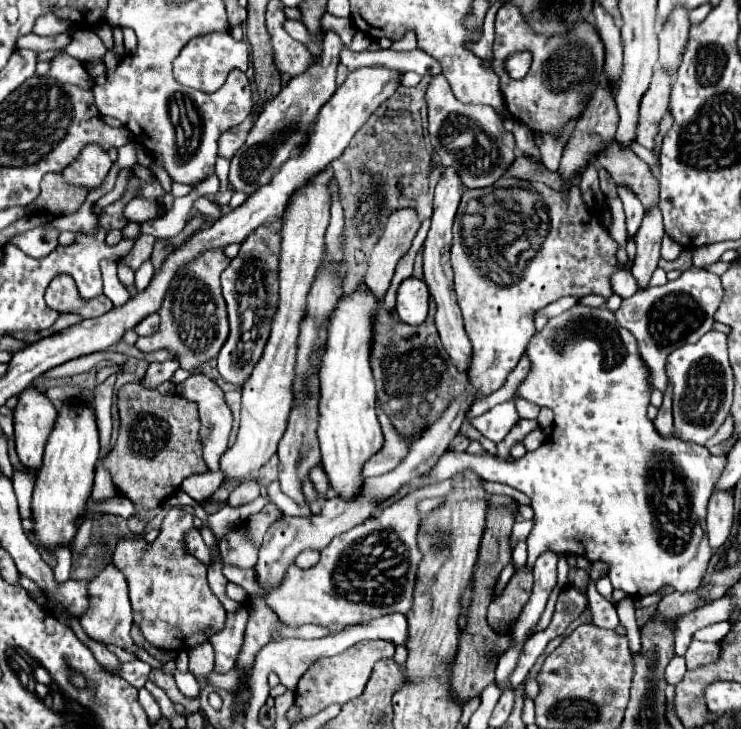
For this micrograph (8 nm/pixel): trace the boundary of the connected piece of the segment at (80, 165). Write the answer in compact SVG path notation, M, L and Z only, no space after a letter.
M85 146L85 150L81 150L81 154L77 156L77 162L73 162L73 166L67 166L63 170L63 176L69 184L73 186L85 186L85 188L97 188L105 174L111 168L111 158L105 150L101 150L101 146Z

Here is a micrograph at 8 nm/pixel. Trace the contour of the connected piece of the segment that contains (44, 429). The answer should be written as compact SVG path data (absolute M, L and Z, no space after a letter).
M33 386L23 390L15 412L15 446L21 464L33 472L41 468L45 442L57 420L57 408Z

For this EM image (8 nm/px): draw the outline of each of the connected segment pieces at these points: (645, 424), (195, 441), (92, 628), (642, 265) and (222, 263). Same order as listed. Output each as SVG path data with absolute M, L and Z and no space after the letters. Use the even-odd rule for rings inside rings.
M573 306L567 312L551 318L547 322L547 326L543 328L541 334L533 336L529 346L527 346L527 354L531 360L531 370L525 378L525 382L519 386L517 394L539 404L539 406L547 406L555 412L555 422L553 422L553 430L555 434L563 434L563 436L551 436L549 442L541 444L535 452L525 454L521 460L513 460L513 462L497 462L493 456L473 456L473 472L479 474L485 480L493 480L493 482L503 482L507 486L517 488L519 492L527 494L531 499L531 507L535 512L533 518L533 530L527 538L527 567L532 571L535 561L545 550L553 550L557 554L583 554L587 560L595 562L595 560L603 560L609 564L609 578L613 588L623 590L629 596L647 596L653 594L655 590L659 590L663 584L671 584L675 590L685 592L685 590L697 590L703 576L705 576L705 568L707 562L713 554L709 542L707 542L707 534L705 534L705 518L707 518L707 500L713 492L713 486L717 484L717 478L721 476L723 468L725 468L725 456L713 456L709 454L709 450L705 446L693 444L693 442L685 442L677 436L661 436L657 434L657 428L653 426L653 420L647 418L647 406L649 406L649 394L651 394L651 380L649 380L649 368L645 366L645 360L641 358L639 350L637 350L637 340L633 338L633 334L629 334L629 330L623 330L617 322L615 315L608 309L589 308L589 306ZM571 326L571 330L565 334L565 338L559 338L559 330Z
M125 384L119 388L121 428L113 450L103 460L117 490L127 496L137 508L157 508L181 482L197 472L205 472L199 442L197 404L177 394L159 394L145 390L139 384Z
M109 564L97 578L93 578L93 582L89 582L89 608L81 614L79 622L81 622L83 630L93 640L99 640L105 644L117 644L129 652L137 652L137 656L143 662L149 662L153 668L161 666L159 660L151 658L145 650L137 648L129 636L133 620L131 620L131 604L129 604L129 594L127 594L127 582L125 582L123 574L113 564Z
M651 206L645 212L645 218L635 234L637 244L637 256L631 266L633 276L639 282L639 288L647 288L647 282L657 268L657 262L661 258L661 240L663 240L663 218L659 206Z
M209 250L195 262L187 264L177 272L177 276L171 280L171 286L165 296L165 302L161 310L157 312L161 316L161 328L153 336L139 338L135 346L141 352L155 352L155 350L169 350L183 370L193 370L203 366L205 362L213 360L223 342L229 334L227 324L227 310L225 300L221 296L221 272L229 266L229 258L221 250Z

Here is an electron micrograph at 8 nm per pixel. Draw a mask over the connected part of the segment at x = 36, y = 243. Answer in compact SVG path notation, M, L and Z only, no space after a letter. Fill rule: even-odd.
M36 227L23 234L17 234L13 238L9 238L3 246L17 246L21 248L25 254L33 256L33 258L43 258L45 254L49 254L55 246L57 246L57 236L59 231L49 230L45 231L43 227ZM43 236L43 238L41 238Z

